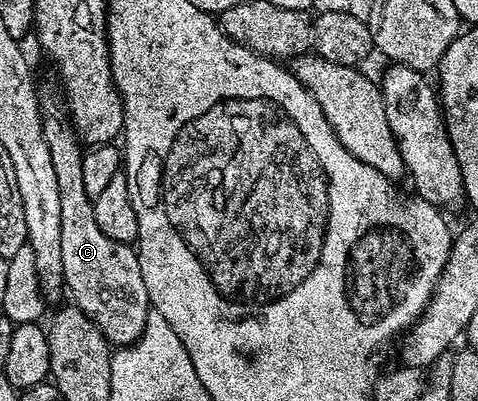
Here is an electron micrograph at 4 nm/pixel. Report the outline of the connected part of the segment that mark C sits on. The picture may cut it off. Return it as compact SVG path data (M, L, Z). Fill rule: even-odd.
M43 96L40 101L41 108L44 110L45 116L42 118L42 130L44 131L44 139L48 143L48 151L52 155L52 167L56 170L56 187L60 187L60 255L62 259L62 279L64 282L65 292L71 293L73 304L80 307L80 311L87 313L96 323L96 327L100 327L100 331L114 347L125 347L133 345L138 340L138 336L144 331L146 326L146 316L152 312L152 306L148 299L148 287L144 287L144 279L140 275L140 263L138 262L138 254L133 244L125 241L117 241L116 239L108 239L108 235L104 235L104 231L100 231L100 226L96 223L96 215L94 214L94 202L88 195L88 191L84 191L84 171L82 170L83 148L80 146L77 133L74 132L69 120L65 116L57 117L58 105L52 98Z

